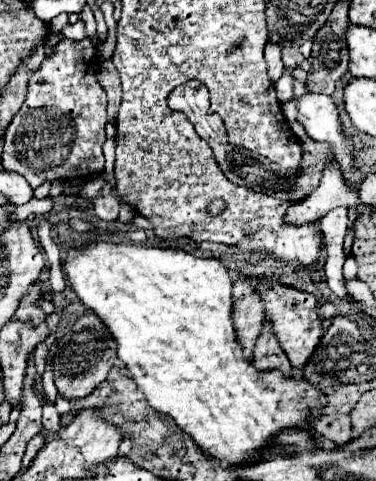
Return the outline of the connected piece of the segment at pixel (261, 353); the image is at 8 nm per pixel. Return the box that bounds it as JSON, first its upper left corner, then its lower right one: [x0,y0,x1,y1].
[253,317,293,375]

